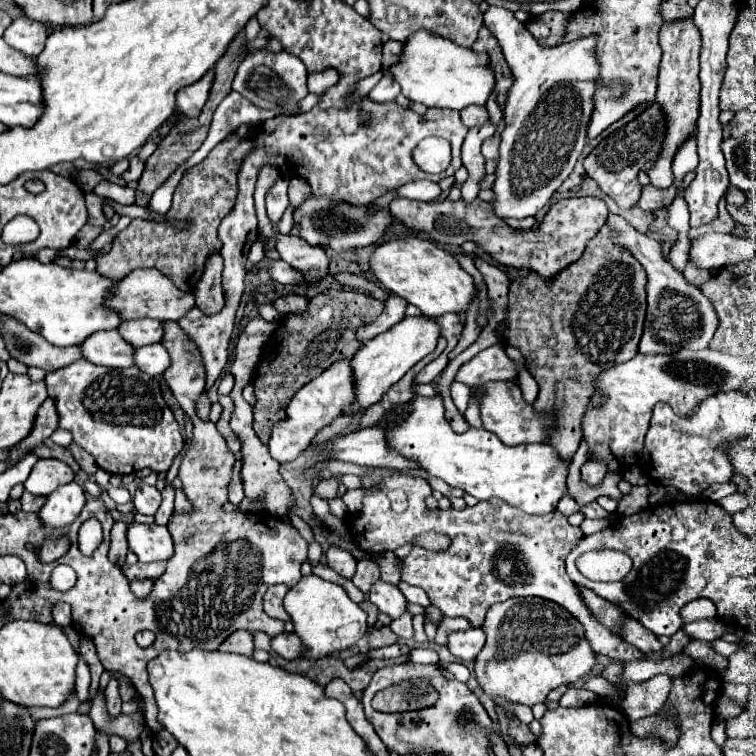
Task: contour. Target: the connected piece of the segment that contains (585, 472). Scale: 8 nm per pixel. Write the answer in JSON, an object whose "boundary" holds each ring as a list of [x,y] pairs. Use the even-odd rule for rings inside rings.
{"boundary":[[[589,459],[581,467],[581,481],[587,483],[587,485],[591,485],[591,487],[601,485],[603,479],[605,479],[605,475],[607,475],[607,467],[603,463],[599,463],[599,461]]]}

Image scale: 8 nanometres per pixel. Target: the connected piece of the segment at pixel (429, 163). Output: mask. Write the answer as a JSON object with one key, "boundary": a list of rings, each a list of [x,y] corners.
{"boundary":[[[427,137],[415,147],[413,159],[423,171],[443,171],[451,161],[451,147],[445,139]]]}

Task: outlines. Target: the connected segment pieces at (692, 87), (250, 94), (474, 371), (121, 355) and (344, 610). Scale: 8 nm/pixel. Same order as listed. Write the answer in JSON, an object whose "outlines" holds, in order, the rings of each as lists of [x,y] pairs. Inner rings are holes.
{"outlines":[[[[691,17],[675,19],[663,23],[659,31],[659,45],[663,49],[663,59],[659,65],[659,87],[657,87],[657,103],[663,107],[667,115],[667,137],[663,143],[663,151],[655,161],[655,167],[649,173],[651,183],[659,189],[667,189],[673,183],[671,161],[677,147],[695,131],[695,123],[699,117],[699,51],[701,51],[701,37],[699,29]]],[[[257,51],[247,55],[245,61],[239,65],[233,89],[239,91],[245,99],[249,99],[259,109],[279,109],[283,115],[299,115],[299,101],[307,97],[307,69],[299,57],[281,53],[267,53]]],[[[491,345],[459,369],[459,383],[467,387],[481,387],[487,381],[509,381],[517,377],[515,363],[507,357],[503,345]]],[[[99,331],[87,337],[79,345],[83,359],[105,365],[105,367],[131,367],[133,365],[133,347],[123,341],[123,337],[113,331]]],[[[319,575],[301,577],[301,581],[287,591],[283,603],[295,627],[295,635],[305,647],[301,659],[321,659],[339,653],[347,647],[353,647],[367,631],[367,613],[349,599],[341,585],[325,581]]]]}

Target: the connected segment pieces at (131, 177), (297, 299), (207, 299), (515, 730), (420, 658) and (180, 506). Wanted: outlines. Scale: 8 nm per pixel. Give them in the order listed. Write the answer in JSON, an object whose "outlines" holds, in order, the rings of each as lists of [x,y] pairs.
{"outlines":[[[[135,157],[133,161],[129,161],[129,169],[121,175],[121,179],[125,179],[125,181],[137,181],[141,177],[141,171],[143,171],[143,161],[139,161]]],[[[291,293],[291,295],[283,295],[283,297],[275,299],[271,305],[281,313],[281,317],[287,317],[287,313],[303,313],[303,309],[307,309],[309,301],[303,295]]],[[[213,255],[205,271],[197,283],[197,305],[201,311],[217,313],[223,307],[223,289],[221,289],[221,269],[223,269],[223,259],[221,255]]],[[[511,719],[509,721],[509,735],[519,743],[519,745],[531,745],[535,743],[535,735],[531,733],[531,729],[523,723],[519,723],[519,719]]],[[[415,647],[409,651],[409,661],[411,663],[439,663],[439,657],[435,651],[431,649],[421,649],[421,647]]],[[[183,489],[175,491],[174,511],[176,513],[184,513],[192,510],[192,505],[188,501]]]]}

